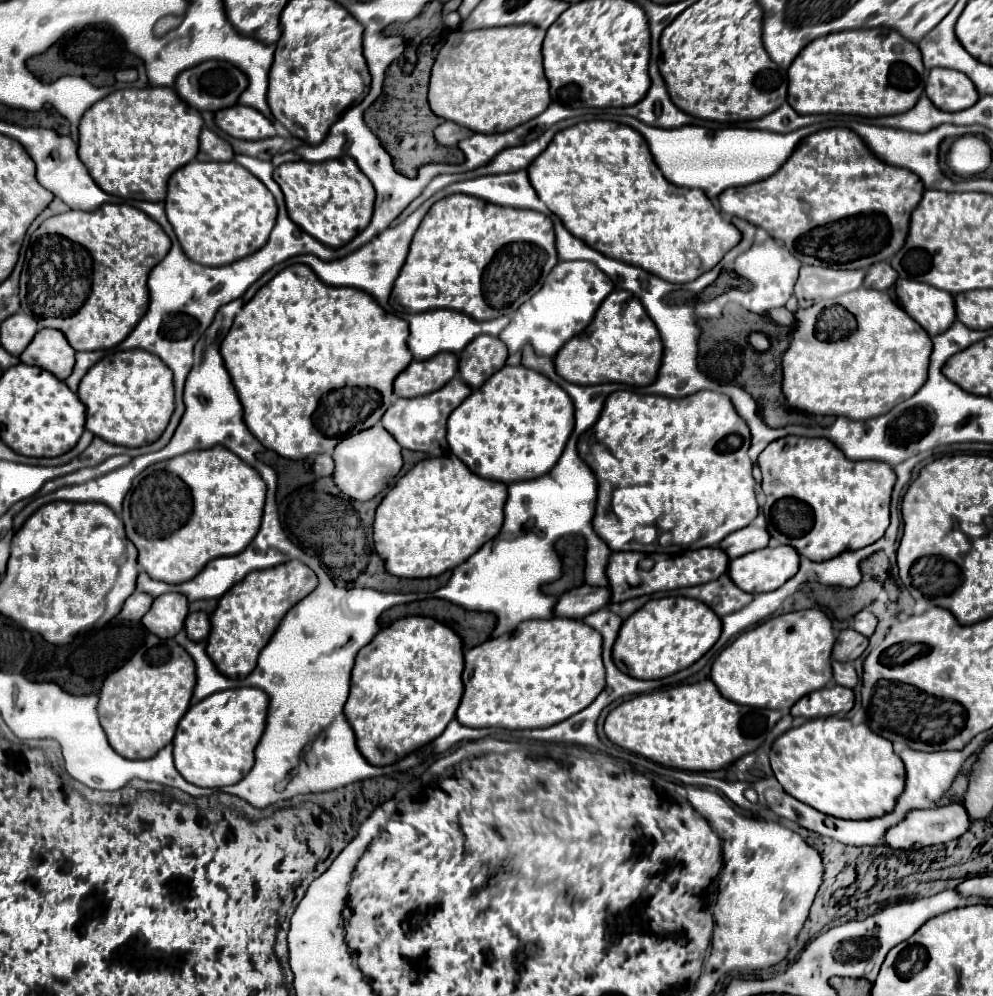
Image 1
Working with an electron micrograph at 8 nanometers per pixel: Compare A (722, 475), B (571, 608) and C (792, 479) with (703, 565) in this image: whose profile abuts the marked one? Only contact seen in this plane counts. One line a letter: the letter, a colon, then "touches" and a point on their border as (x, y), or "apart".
A: touches (663, 552)
B: touches (610, 594)
C: apart

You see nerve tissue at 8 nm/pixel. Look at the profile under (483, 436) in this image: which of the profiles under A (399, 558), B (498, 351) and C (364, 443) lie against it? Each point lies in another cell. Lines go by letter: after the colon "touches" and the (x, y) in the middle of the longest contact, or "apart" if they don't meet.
A: touches (476, 472)
B: touches (490, 376)
C: apart

